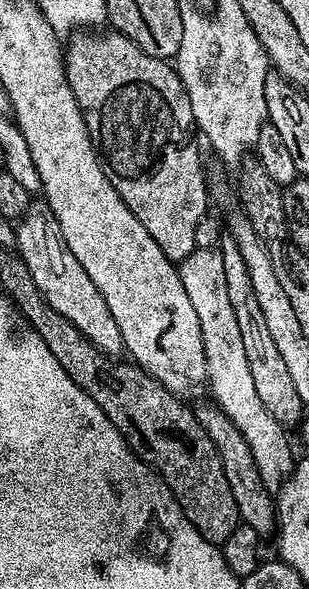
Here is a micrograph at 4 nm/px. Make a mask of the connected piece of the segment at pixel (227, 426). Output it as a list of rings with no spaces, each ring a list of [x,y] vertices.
[[[213,402],[197,405],[196,415],[200,426],[212,438],[216,450],[220,454],[220,462],[224,466],[224,478],[228,478],[228,486],[232,489],[232,498],[236,498],[239,521],[256,530],[259,537],[266,538],[266,535],[275,531],[278,522],[278,510],[275,497],[264,486],[260,478],[260,470],[256,470],[256,458],[252,458],[252,450],[248,450],[248,442],[240,430],[230,421],[222,409]]]

